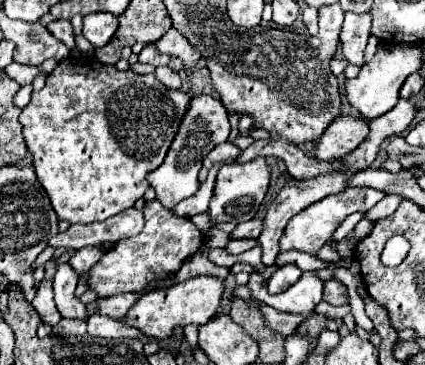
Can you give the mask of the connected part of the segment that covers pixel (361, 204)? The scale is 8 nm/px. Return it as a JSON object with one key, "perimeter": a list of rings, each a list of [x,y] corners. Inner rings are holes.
{"perimeter":[[[348,187],[336,195],[328,195],[324,197],[322,201],[318,203],[312,203],[310,207],[306,207],[300,215],[292,217],[284,229],[284,235],[280,239],[280,253],[286,253],[286,251],[304,251],[304,253],[310,253],[312,257],[318,255],[318,251],[322,249],[322,245],[330,239],[330,235],[334,233],[334,229],[350,215],[350,213],[364,213],[368,209],[372,209],[386,193],[384,191],[378,191],[378,189],[372,189],[372,187]]]}

